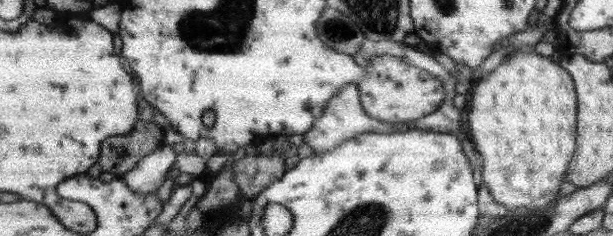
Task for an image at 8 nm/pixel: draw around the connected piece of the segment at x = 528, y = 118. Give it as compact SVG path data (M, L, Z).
M533 48L515 49L494 71L475 80L472 86L472 108L468 115L470 140L484 160L484 186L496 202L509 210L544 210L553 206L560 197L560 184L576 150L577 95L568 71L551 57L542 57Z

